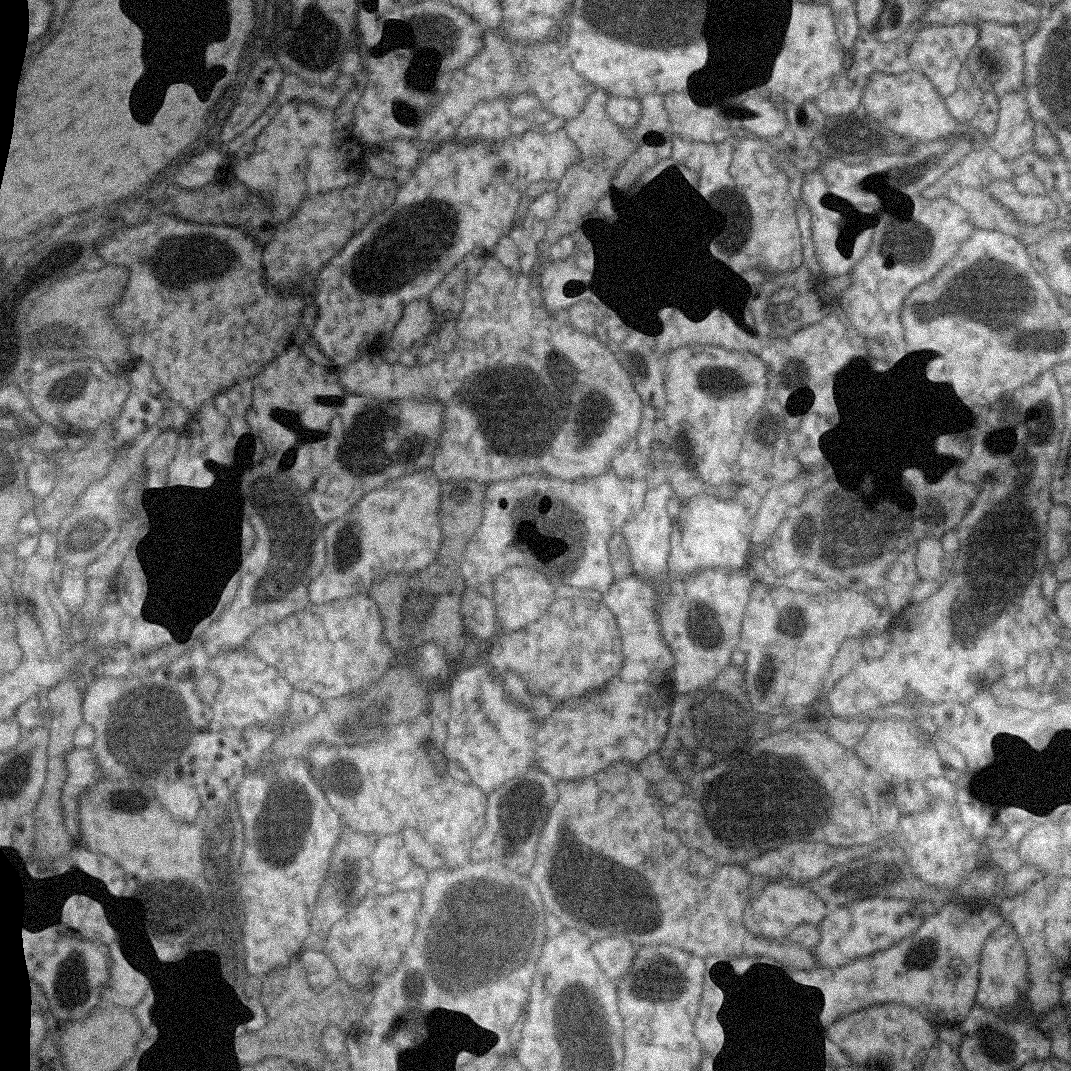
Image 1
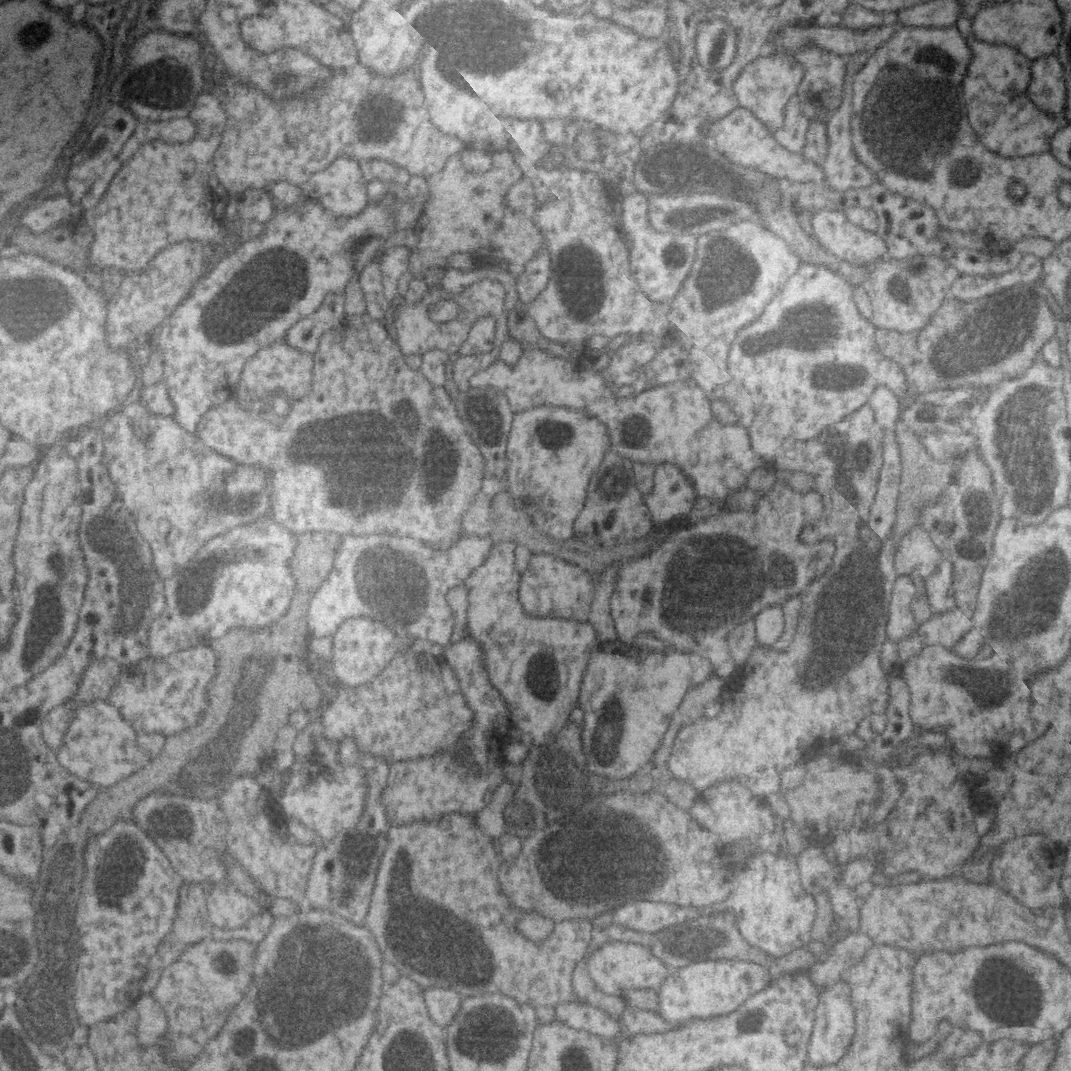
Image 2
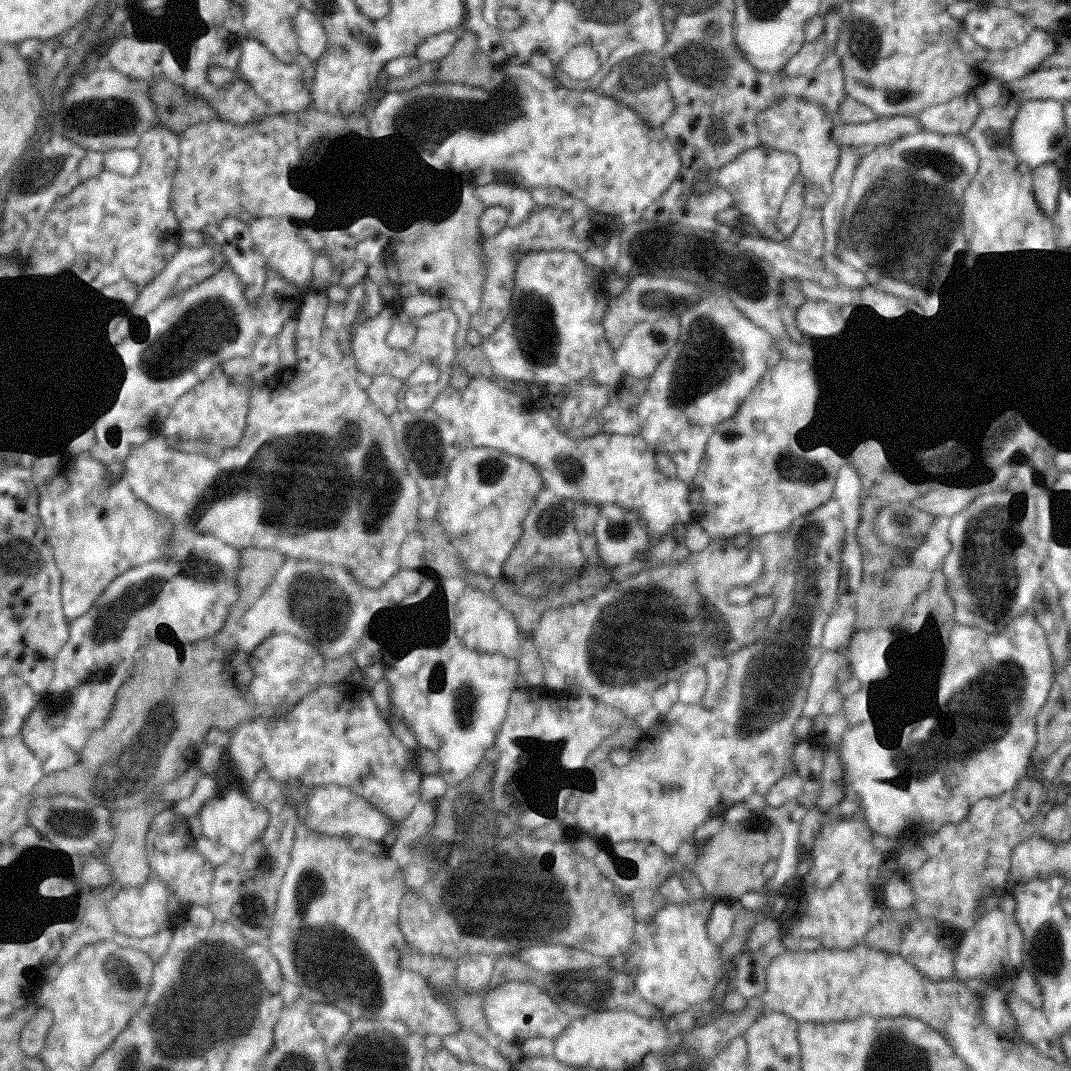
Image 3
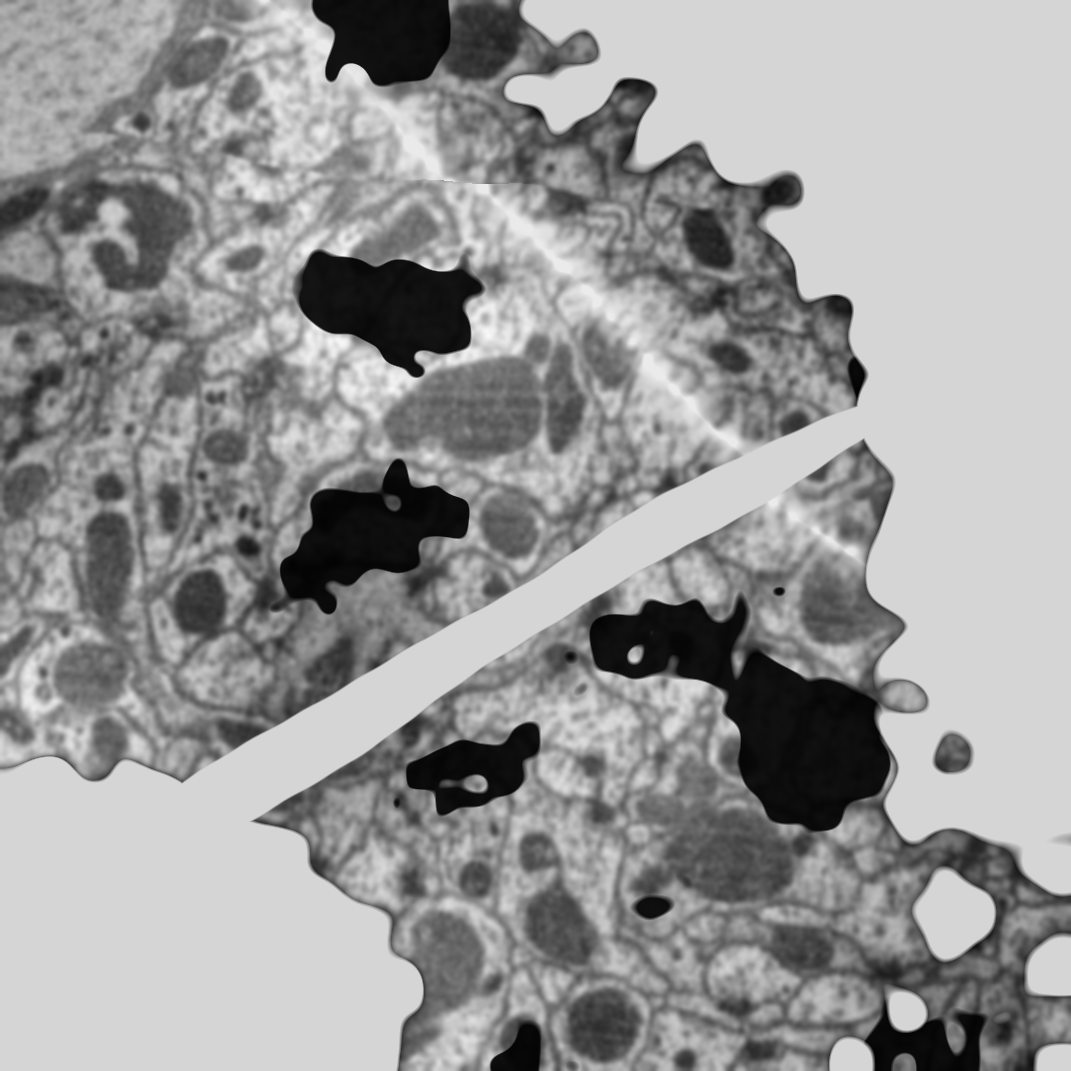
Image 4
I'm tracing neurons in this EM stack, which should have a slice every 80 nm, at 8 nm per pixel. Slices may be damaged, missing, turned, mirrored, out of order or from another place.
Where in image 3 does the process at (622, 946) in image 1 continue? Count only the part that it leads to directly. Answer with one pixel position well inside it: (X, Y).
(332, 1023)

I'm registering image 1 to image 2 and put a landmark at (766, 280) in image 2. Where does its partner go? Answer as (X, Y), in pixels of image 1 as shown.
(942, 248)

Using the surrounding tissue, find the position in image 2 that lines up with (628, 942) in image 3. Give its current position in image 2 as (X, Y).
(726, 892)

